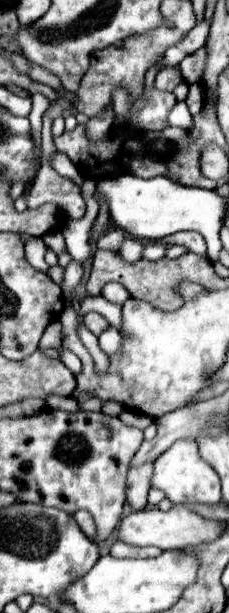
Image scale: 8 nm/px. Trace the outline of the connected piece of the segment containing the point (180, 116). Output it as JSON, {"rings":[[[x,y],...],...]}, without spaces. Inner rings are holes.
{"rings":[[[185,101],[177,102],[168,116],[169,126],[191,131],[193,128],[192,116]]]}

